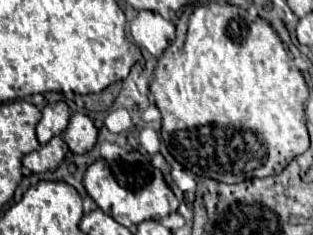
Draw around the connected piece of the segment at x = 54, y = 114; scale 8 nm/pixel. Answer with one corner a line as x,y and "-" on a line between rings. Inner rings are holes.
55,101
55,103
47,103
43,107
43,117
37,123
37,139
41,145
45,145
51,137
61,135
67,129
71,111
63,101

